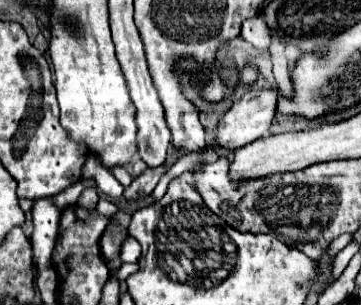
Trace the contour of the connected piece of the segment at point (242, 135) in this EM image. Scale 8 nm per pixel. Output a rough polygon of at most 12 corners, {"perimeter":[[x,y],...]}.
{"perimeter":[[274,86],[250,90],[220,118],[216,142],[236,150],[268,136]]}

